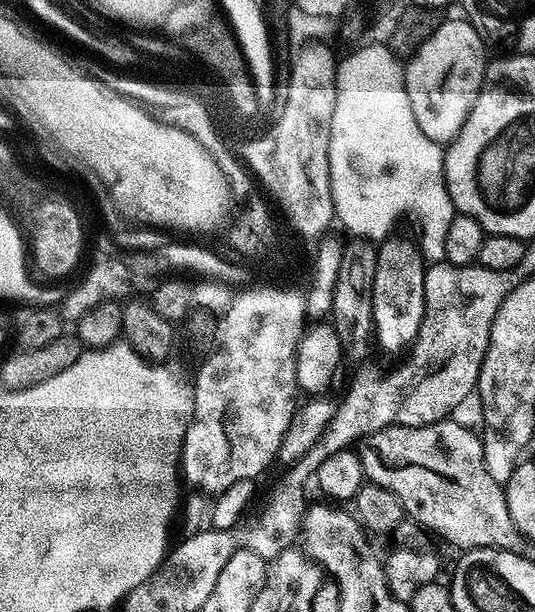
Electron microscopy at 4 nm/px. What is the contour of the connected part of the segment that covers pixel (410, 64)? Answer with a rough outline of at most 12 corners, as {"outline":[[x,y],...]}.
{"outline":[[466,17],[405,62],[414,119],[430,140],[461,132],[489,61]]}

